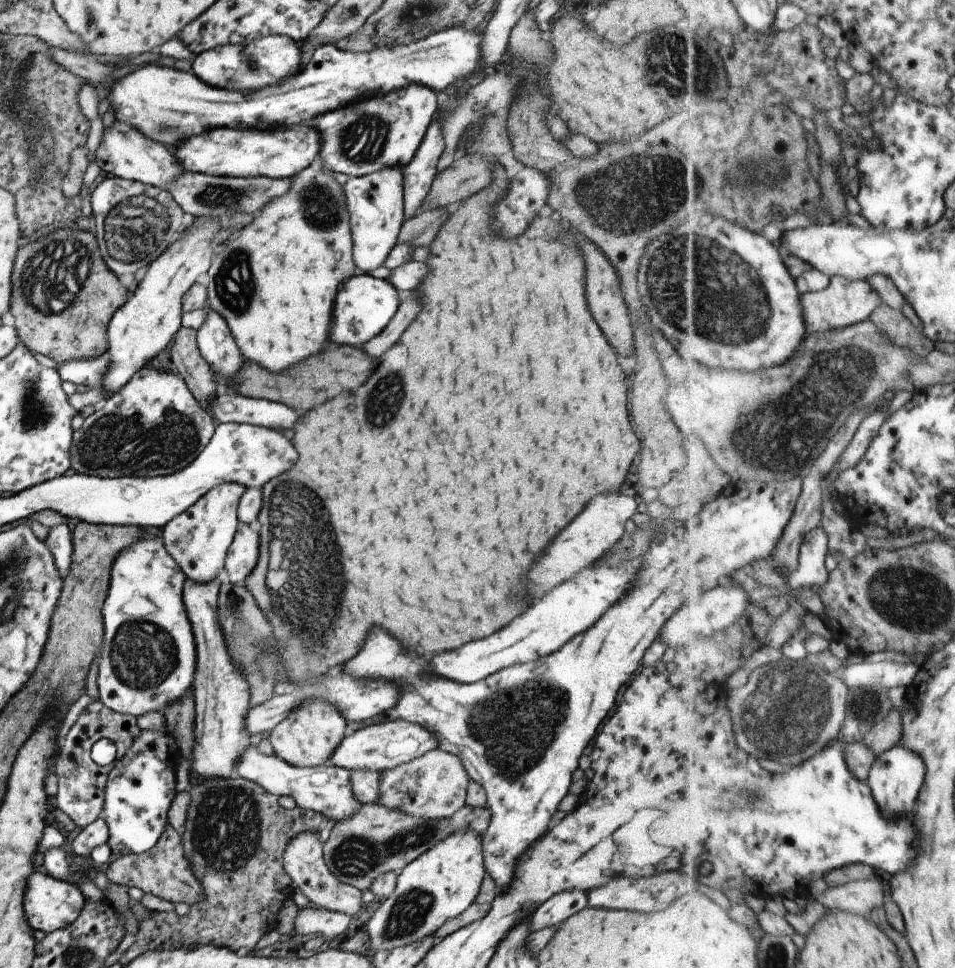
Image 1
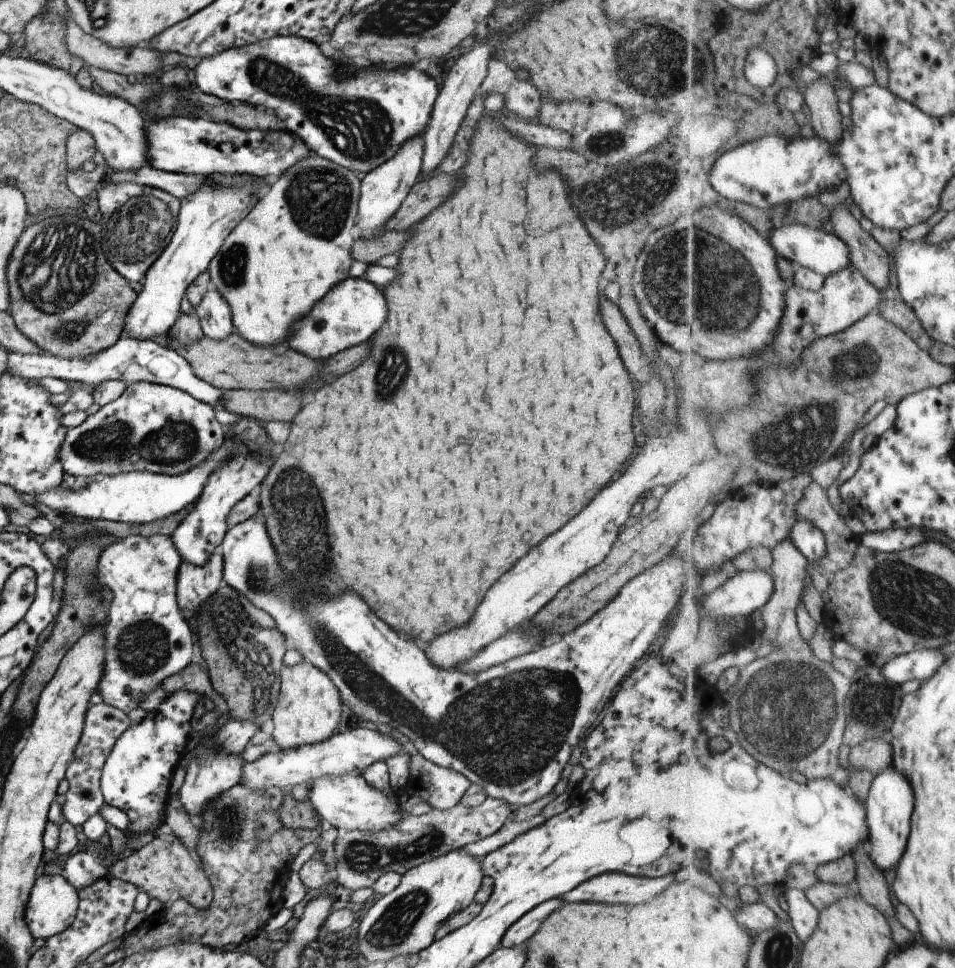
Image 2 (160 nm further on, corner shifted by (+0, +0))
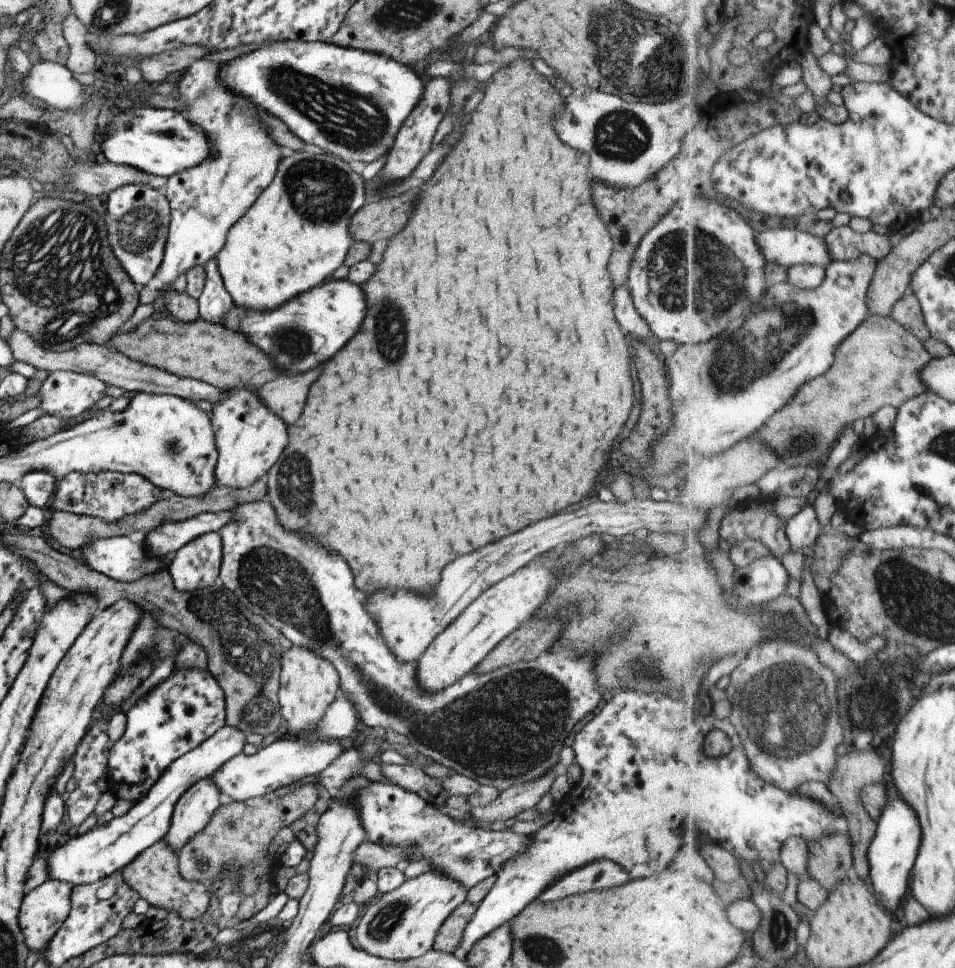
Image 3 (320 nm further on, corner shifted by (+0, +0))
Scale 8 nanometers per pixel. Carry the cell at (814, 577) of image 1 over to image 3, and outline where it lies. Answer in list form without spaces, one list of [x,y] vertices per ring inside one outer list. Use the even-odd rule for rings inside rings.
[[[814,491],[802,512],[789,520],[788,533],[795,549],[808,548],[808,546],[812,548],[820,538],[822,524],[818,520],[818,511],[815,507],[818,495],[819,492]]]

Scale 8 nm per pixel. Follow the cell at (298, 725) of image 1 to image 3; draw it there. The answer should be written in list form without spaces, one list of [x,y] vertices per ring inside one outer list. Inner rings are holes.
[[[292,645],[284,650],[280,662],[278,698],[284,725],[290,733],[313,729],[338,696],[339,674],[334,665],[309,648]]]

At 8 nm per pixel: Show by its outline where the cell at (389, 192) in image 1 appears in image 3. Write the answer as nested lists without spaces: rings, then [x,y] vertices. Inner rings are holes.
[[[432,77],[425,85],[425,89],[418,104],[414,106],[413,111],[410,112],[409,117],[400,127],[396,135],[393,147],[386,162],[386,165],[380,171],[380,174],[386,181],[399,181],[406,178],[412,170],[418,166],[418,162],[422,160],[422,156],[428,152],[434,134],[438,130],[438,124],[449,110],[449,103],[451,102],[451,83],[444,77]]]

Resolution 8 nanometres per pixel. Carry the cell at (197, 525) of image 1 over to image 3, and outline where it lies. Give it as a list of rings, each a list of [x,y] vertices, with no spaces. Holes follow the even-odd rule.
[[[240,382],[240,385],[222,391],[225,392],[223,399],[212,404],[210,418],[214,431],[215,448],[219,454],[215,466],[215,479],[220,487],[244,488],[249,487],[258,479],[265,478],[288,444],[288,425],[282,420],[282,417],[274,414],[261,401],[258,388],[261,387],[253,387]]]

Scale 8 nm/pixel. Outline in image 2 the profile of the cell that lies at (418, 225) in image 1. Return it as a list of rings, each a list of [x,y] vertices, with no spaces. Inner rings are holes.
[[[404,230],[386,231],[382,236],[376,236],[370,240],[361,238],[356,240],[352,246],[352,258],[354,261],[362,261],[368,265],[378,264],[382,257],[399,253],[406,238],[408,236]]]

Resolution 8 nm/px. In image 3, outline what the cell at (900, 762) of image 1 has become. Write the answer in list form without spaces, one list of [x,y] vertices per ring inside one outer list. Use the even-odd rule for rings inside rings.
[[[898,794],[896,802],[887,806],[879,820],[877,837],[869,848],[871,885],[888,912],[896,912],[898,906],[904,902],[904,896],[908,896],[910,892],[910,878],[920,852],[920,844],[922,844],[920,818],[906,799],[902,800]]]

